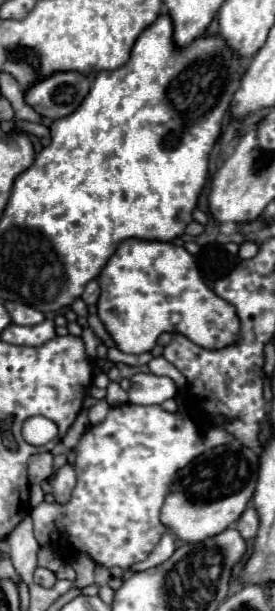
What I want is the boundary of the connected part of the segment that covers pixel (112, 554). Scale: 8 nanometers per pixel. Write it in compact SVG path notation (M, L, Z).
M121 405L113 407L107 419L101 425L89 427L77 443L77 485L67 503L39 503L31 509L31 519L35 527L35 539L39 545L49 545L53 533L59 539L67 541L67 545L81 549L81 553L89 553L89 557L103 567L121 567L129 569L131 565L147 559L167 525L161 523L161 507L165 497L171 491L171 483L181 467L191 463L199 453L203 453L203 437L193 423L193 419L185 413L167 413L161 405Z

